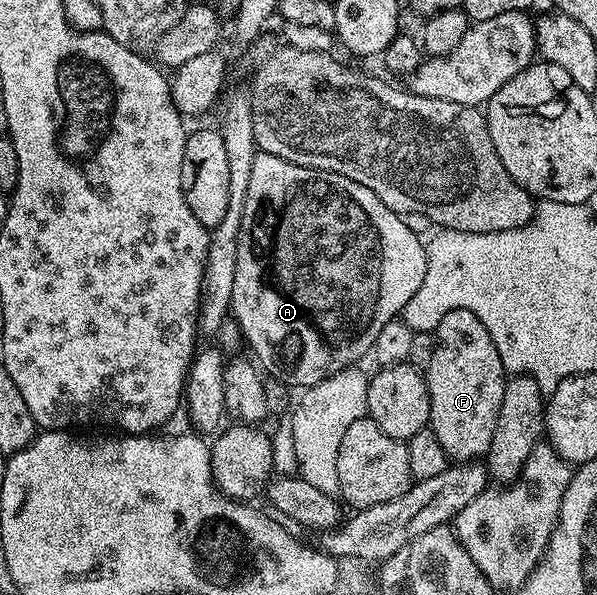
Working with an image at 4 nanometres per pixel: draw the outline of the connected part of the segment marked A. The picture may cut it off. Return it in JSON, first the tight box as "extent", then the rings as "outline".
{"extent":[230,154,426,389],"outline":[[[255,154],[252,177],[248,177],[248,197],[244,197],[244,217],[238,238],[236,277],[232,281],[230,311],[233,322],[237,323],[242,330],[245,346],[254,350],[253,358],[257,360],[261,370],[267,376],[281,379],[291,388],[305,389],[345,371],[347,367],[361,364],[361,359],[365,355],[367,358],[373,352],[376,337],[380,337],[380,329],[384,329],[388,321],[399,318],[402,307],[408,305],[408,301],[412,301],[412,293],[420,289],[420,281],[424,281],[425,272],[426,249],[423,240],[416,233],[412,233],[412,229],[408,229],[405,218],[398,212],[388,209],[388,205],[384,205],[384,201],[380,201],[380,197],[376,197],[372,189],[348,177],[340,177],[340,173],[301,167],[275,155]]]}

